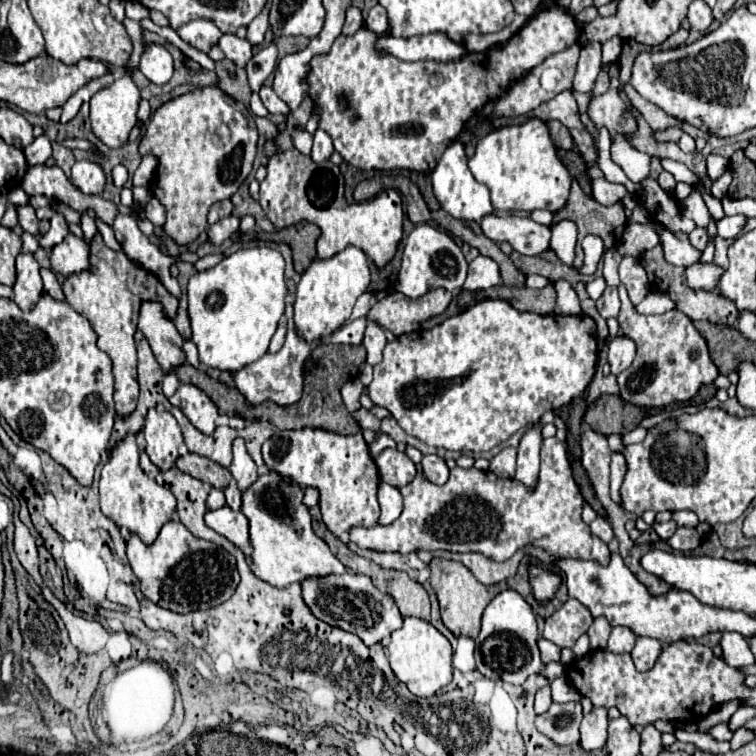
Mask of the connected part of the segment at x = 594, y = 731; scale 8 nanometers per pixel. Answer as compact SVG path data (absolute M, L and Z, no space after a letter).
M592 708L592 712L584 714L580 724L580 746L584 750L598 750L606 744L608 738L608 710Z

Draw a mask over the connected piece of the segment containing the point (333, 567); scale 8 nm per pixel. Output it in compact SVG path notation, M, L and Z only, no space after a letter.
M276 472L262 474L242 494L242 512L250 520L252 554L248 554L248 560L254 574L276 588L288 588L292 582L302 582L314 576L320 578L346 572L346 566L330 552L328 544L312 532L312 518L302 504L302 496L304 492L300 486L286 482Z

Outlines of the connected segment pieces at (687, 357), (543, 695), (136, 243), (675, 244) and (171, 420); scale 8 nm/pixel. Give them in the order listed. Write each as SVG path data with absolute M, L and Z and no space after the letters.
M618 284L622 308L618 314L620 328L636 344L636 358L630 368L620 372L618 386L622 400L642 406L660 408L674 402L688 402L696 396L702 384L712 384L718 376L718 368L710 360L706 340L694 328L692 320L678 310L670 310L656 316L644 316L634 310L624 284Z
M544 686L536 692L536 704L534 704L534 710L536 714L544 714L548 710L548 706L552 704L552 696L550 696L550 686Z
M120 212L112 224L112 230L122 244L124 254L130 260L138 262L142 268L154 272L162 280L166 290L179 299L182 294L180 285L176 278L170 276L170 266L176 262L176 258L162 254L158 246L150 244L150 240L140 232L136 218L132 218L130 214Z
M656 224L660 236L662 236L662 246L664 246L664 256L670 264L676 266L690 266L696 264L702 256L700 250L696 250L690 242L682 242L682 240L674 240L674 234L668 232L666 228L662 228L660 224Z
M150 408L146 416L146 426L142 430L146 440L146 454L160 470L170 470L180 458L180 448L184 446L180 426L170 412L160 412Z

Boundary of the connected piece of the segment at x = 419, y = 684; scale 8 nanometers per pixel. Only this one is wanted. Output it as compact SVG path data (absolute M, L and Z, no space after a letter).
M404 618L404 626L392 632L388 644L390 666L400 682L420 698L428 698L444 688L452 680L452 646L446 636L442 636L430 622L420 618Z

